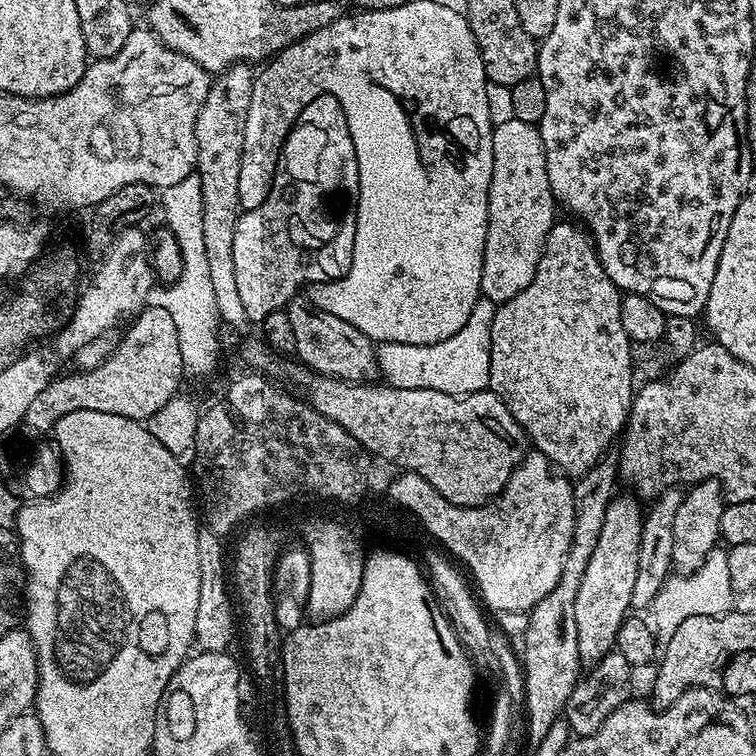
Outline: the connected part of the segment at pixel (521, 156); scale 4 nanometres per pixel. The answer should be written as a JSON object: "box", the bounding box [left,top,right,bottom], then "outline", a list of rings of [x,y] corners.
{"box":[480,119,558,306],"outline":[[[512,119],[493,127],[492,149],[494,170],[488,191],[488,229],[480,290],[483,299],[499,306],[530,286],[546,238],[557,219],[558,205],[550,190],[550,174],[546,174],[546,154],[537,125]]]}

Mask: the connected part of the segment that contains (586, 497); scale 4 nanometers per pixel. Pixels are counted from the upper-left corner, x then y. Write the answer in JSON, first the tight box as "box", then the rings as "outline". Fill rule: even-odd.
{"box":[522,455,619,734],"outline":[[[615,455],[601,456],[586,474],[575,477],[572,485],[574,494],[574,534],[570,538],[570,550],[566,554],[566,562],[562,562],[562,578],[558,578],[558,586],[542,598],[527,613],[528,629],[524,632],[524,654],[522,650],[522,669],[524,679],[524,703],[528,728],[535,734],[543,734],[550,730],[550,726],[557,720],[555,716],[540,716],[540,654],[546,652],[546,640],[550,634],[556,634],[558,640],[570,640],[572,646],[578,646],[578,625],[574,622],[574,598],[578,595],[578,586],[582,583],[582,574],[586,574],[586,565],[590,562],[590,554],[594,554],[594,545],[602,530],[602,521],[606,518],[606,506],[610,506],[613,496],[617,495],[619,465]],[[556,608],[558,608],[558,622],[556,622]]]}

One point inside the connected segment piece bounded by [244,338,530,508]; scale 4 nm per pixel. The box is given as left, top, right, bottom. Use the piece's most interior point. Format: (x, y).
(467, 446)

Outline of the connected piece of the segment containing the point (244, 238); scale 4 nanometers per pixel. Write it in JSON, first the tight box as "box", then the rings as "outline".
{"box":[234,206,352,322],"outline":[[[261,206],[251,212],[250,218],[242,218],[234,226],[234,278],[238,281],[242,306],[252,322],[263,322],[270,314],[287,309],[297,298],[300,287],[341,280],[352,265],[348,256],[336,256],[336,260],[332,260],[332,256],[276,256],[276,236],[272,236],[272,232],[276,232],[276,228],[272,228],[272,216]]]}

